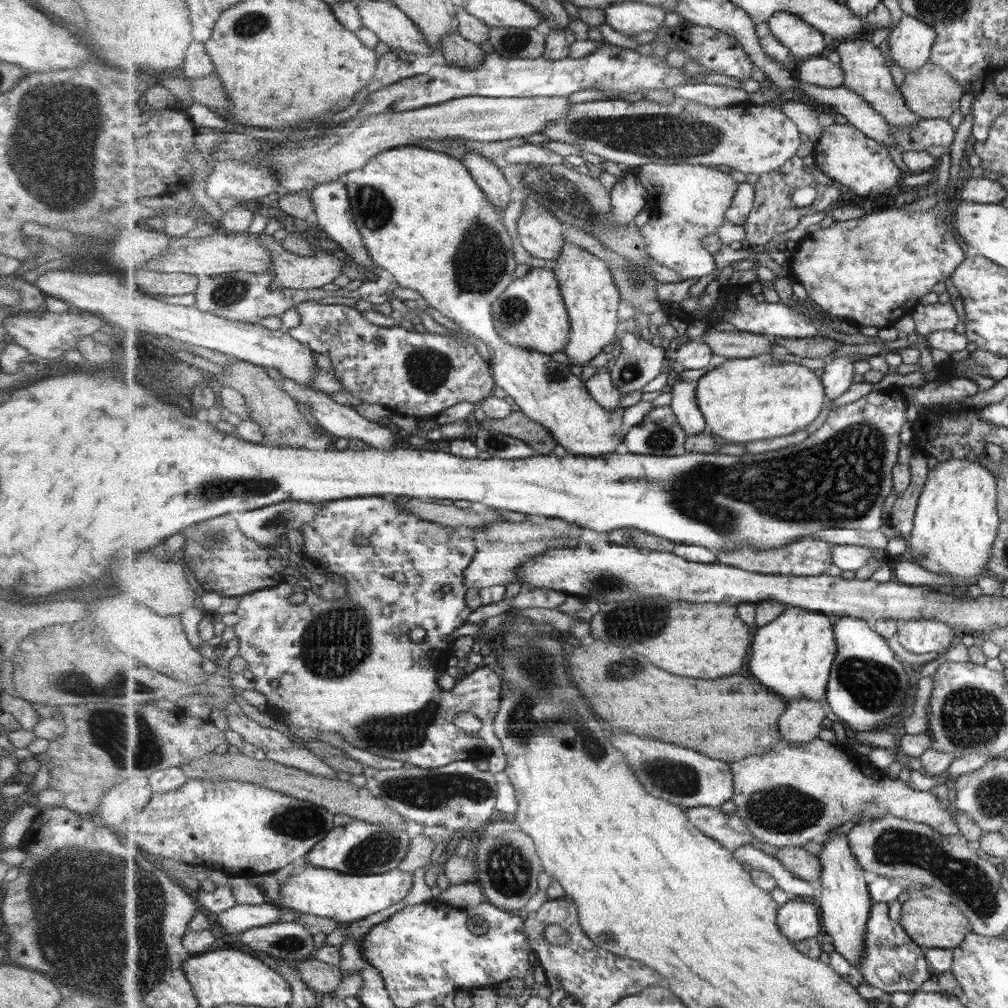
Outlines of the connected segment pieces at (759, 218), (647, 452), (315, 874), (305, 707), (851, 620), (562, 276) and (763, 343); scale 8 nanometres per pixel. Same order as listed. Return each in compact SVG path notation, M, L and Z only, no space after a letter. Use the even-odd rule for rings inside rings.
M796 155L793 159L789 159L779 170L760 175L754 187L756 198L753 210L745 219L744 224L746 238L751 246L769 244L775 238L775 234L783 234L787 230L797 228L803 216L809 216L809 214L815 214L815 212L829 211L834 208L835 203L841 200L841 190L844 190L836 183L830 187L822 188L811 172L805 172L803 160ZM805 186L811 186L819 190L817 199L805 207L793 204L793 194L799 188L805 188Z
M670 406L649 412L642 424L628 429L624 444L630 454L645 456L684 456L688 437Z
M306 865L299 868L280 888L279 900L283 908L293 912L307 913L317 917L327 917L337 923L350 923L363 920L384 912L387 908L409 896L413 888L413 874L399 868L377 875L353 876L329 868L316 868Z
M380 496L327 501L323 503L323 509L315 515L315 519L304 524L300 529L300 534L303 537L303 557L306 560L312 561L316 566L321 567L327 573L340 574L347 582L342 598L325 601L323 596L315 595L315 592L303 588L305 589L303 596L307 596L307 602L295 606L295 604L291 604L289 600L285 600L285 592L271 592L271 588L253 592L253 594L242 596L236 612L240 618L233 626L235 636L239 639L238 655L248 663L248 668L254 674L254 690L257 690L266 697L267 712L270 713L273 718L287 725L287 728L297 736L295 742L303 742L305 745L305 742L315 742L315 740L319 740L319 736L321 736L323 732L335 732L335 734L339 734L341 738L345 738L347 742L351 742L351 744L354 744L357 748L363 748L377 756L402 760L403 762L408 762L415 767L419 766L421 768L439 768L441 766L447 766L447 764L451 764L451 762L457 760L474 761L478 759L487 759L488 756L491 756L491 750L493 750L493 748L501 747L501 739L499 739L499 735L495 733L494 727L495 718L497 712L499 712L499 706L501 706L502 700L501 674L495 670L491 671L486 666L479 666L473 672L457 681L455 688L443 689L438 682L437 666L433 664L433 660L435 660L435 658L433 658L433 652L435 652L435 650L441 650L444 647L445 650L447 650L447 648L454 648L455 638L451 637L451 634L453 634L457 628L461 628L463 624L467 624L471 612L474 611L467 606L467 599L465 599L468 592L467 587L465 587L465 572L467 568L469 568L471 562L473 562L479 544L474 535L462 528L445 527L436 522L423 520L421 517L417 517L415 513L407 513L397 501L385 499L385 497ZM361 537L367 539L367 545L359 546L359 544L357 544L357 538ZM397 574L404 574L405 580L397 580L397 578L399 578ZM445 586L451 587L448 592L443 590ZM415 627L421 627L426 631L424 640L420 643L413 642L413 640L406 638L406 635L409 634L409 630ZM275 679L278 681L278 686L271 686L271 680ZM461 712L472 712L473 715L481 720L483 727L478 731L477 735L473 736L473 734L469 734L469 732L464 732L459 726L455 726L453 720L455 720Z
M837 616L834 618L835 639L837 639L837 658L833 664L827 685L826 700L834 714L845 723L852 732L863 730L871 732L875 728L887 728L891 720L906 715L905 702L913 694L913 674L887 644L887 638L875 631L872 623L855 616Z
M566 242L561 256L553 267L559 281L563 298L566 301L571 320L571 334L569 345L564 353L571 360L576 371L587 366L607 344L616 344L619 320L619 306L621 306L621 292L615 285L613 271L599 256L591 254L589 250Z
M711 326L702 334L702 340L714 354L727 360L770 354L775 347L773 336L739 330L717 331Z

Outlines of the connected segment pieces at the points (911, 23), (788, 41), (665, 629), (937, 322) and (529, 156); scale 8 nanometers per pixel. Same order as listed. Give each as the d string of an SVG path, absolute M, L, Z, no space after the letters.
M903 14L887 40L889 57L904 73L919 71L930 62L935 40L937 40L935 27L919 17Z
M789 11L776 12L769 24L770 33L797 58L813 58L825 55L828 37L814 24Z
M643 598L627 600L625 612L623 602L609 602L591 620L593 636L619 646L631 646L643 652L659 668L675 672L677 676L707 678L715 680L721 676L743 674L747 676L747 664L751 656L751 626L747 626L739 614L737 606L729 604L689 604L689 602L669 602L665 598Z
M920 302L912 314L918 334L929 336L939 330L955 330L959 324L959 314L953 303L923 304Z
M525 143L513 146L505 151L505 161L511 164L556 165L567 168L563 155L537 144Z

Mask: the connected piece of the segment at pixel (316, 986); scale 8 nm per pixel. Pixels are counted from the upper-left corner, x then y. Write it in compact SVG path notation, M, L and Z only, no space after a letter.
M314 958L301 961L297 969L309 987L319 994L335 994L337 987L343 982L341 967Z

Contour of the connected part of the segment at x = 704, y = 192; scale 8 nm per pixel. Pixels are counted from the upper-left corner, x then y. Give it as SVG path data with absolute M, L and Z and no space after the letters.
M643 164L637 168L639 180L649 190L649 208L653 210L651 220L641 227L641 234L647 242L647 252L653 256L653 259L659 264L673 268L681 274L681 280L705 276L719 276L717 271L717 262L714 254L705 246L705 235L717 234L719 227L727 221L727 210L734 201L734 195L739 189L739 183L735 178L731 178L729 173L715 170L714 167L708 167L695 164Z

